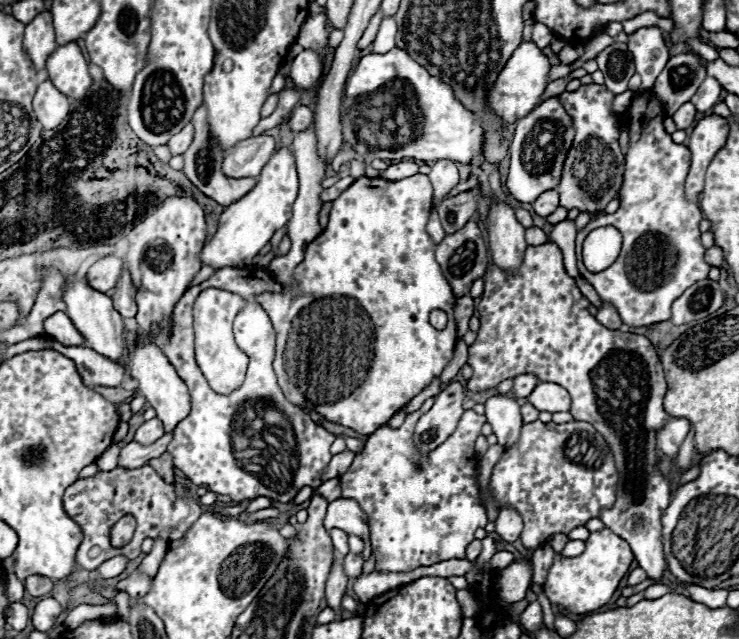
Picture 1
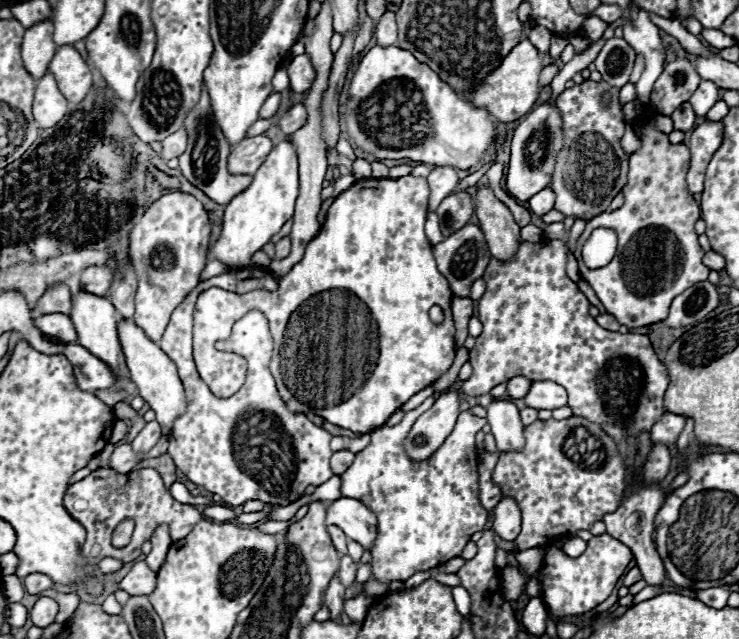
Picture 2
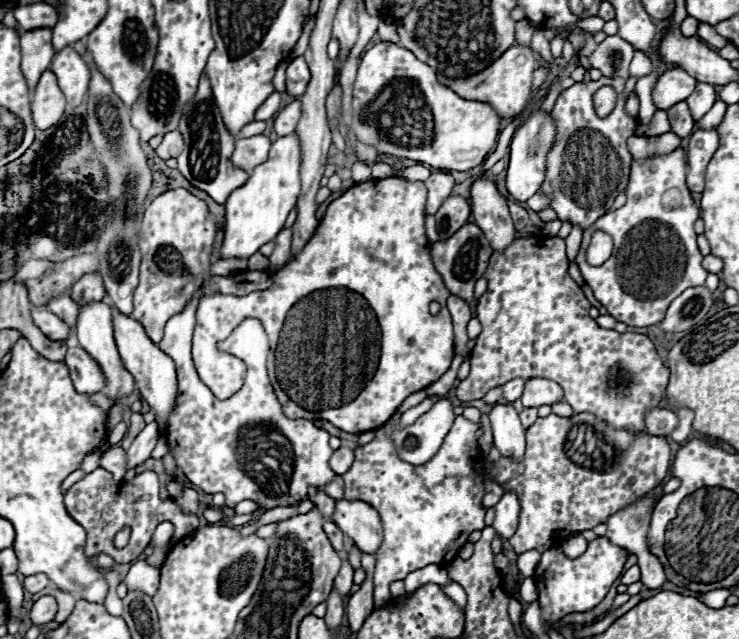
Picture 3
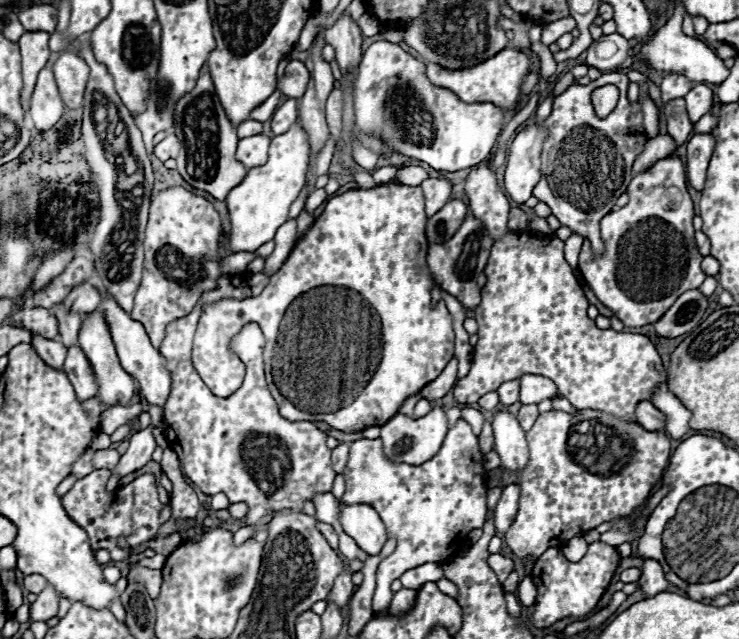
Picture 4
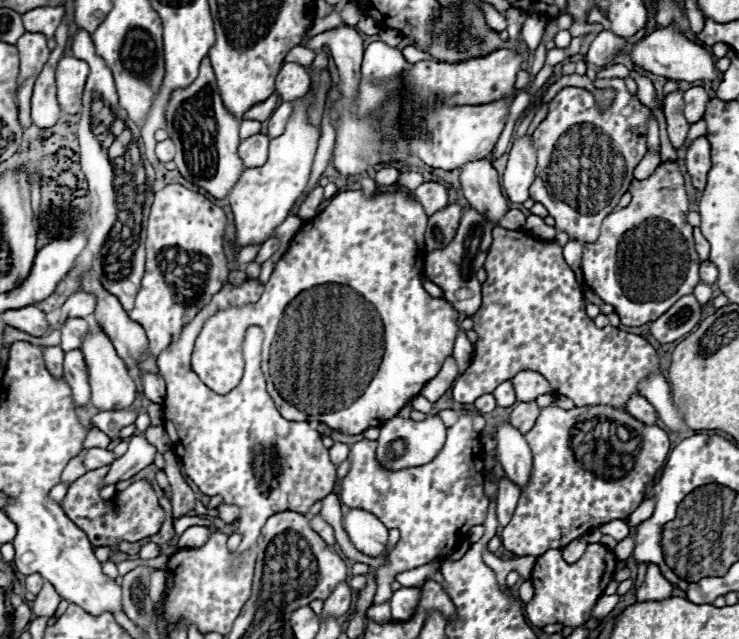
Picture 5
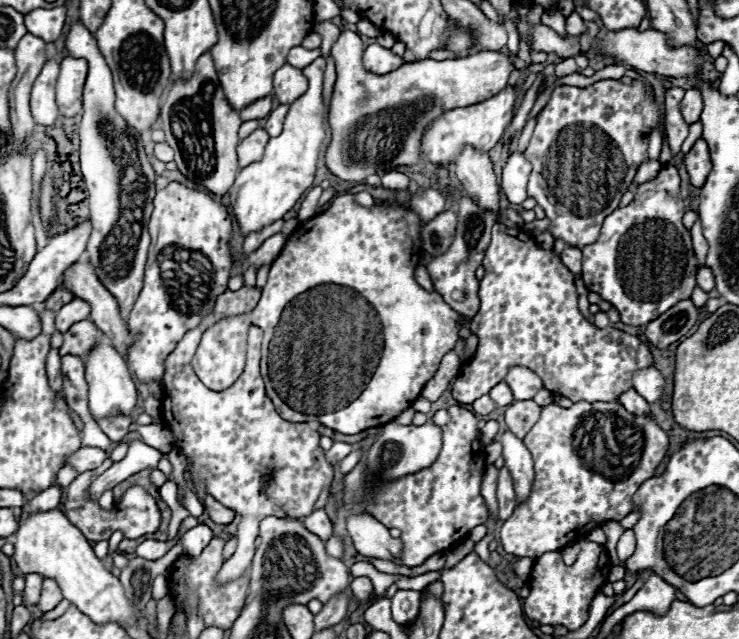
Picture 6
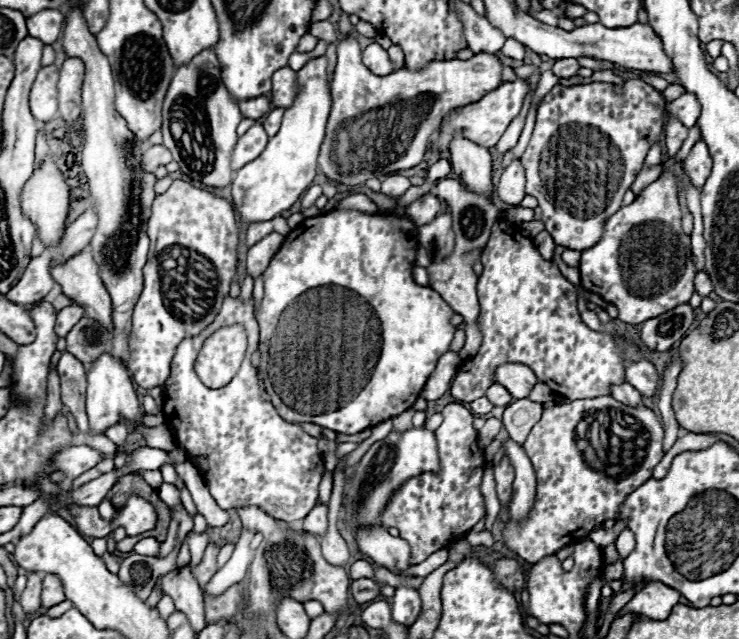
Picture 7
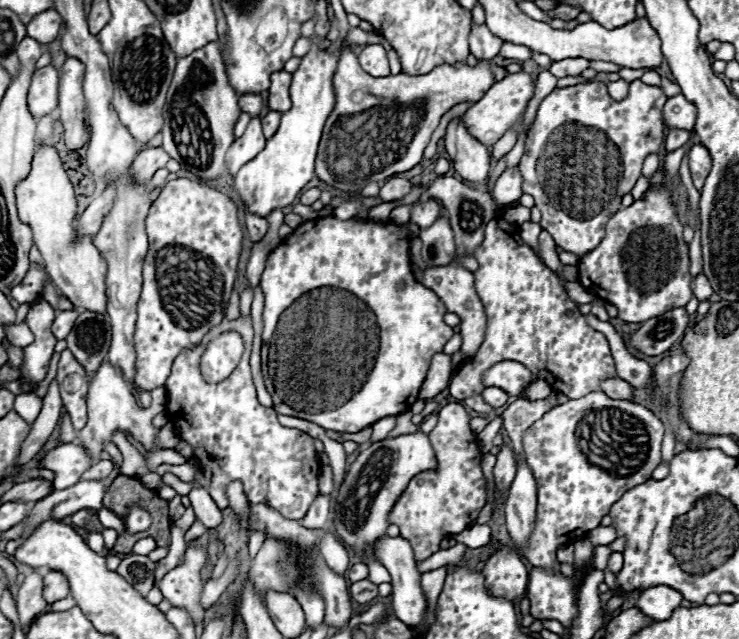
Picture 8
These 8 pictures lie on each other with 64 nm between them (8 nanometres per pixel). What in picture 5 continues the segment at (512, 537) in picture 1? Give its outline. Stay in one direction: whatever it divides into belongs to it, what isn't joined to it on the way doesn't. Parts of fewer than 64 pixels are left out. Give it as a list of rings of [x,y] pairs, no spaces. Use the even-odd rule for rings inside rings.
[[[502,478],[498,484],[498,498],[496,498],[496,504],[498,504],[496,514],[498,514],[498,524],[502,528],[512,520],[518,498],[520,498],[520,488],[508,478]]]

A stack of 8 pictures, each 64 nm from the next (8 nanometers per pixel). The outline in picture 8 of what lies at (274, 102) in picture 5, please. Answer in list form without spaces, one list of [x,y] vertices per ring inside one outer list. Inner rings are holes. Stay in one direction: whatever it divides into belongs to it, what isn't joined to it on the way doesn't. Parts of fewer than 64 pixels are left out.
[[[242,94],[240,98],[238,98],[238,102],[240,102],[240,108],[242,108],[242,112],[248,112],[250,116],[260,116],[260,112],[264,110],[264,98],[260,96],[260,94]]]

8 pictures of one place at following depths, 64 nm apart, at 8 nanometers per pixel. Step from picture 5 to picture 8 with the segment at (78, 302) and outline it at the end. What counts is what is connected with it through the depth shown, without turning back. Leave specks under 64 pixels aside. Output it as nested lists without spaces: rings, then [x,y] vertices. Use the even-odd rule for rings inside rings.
[[[60,310],[60,312],[56,314],[54,324],[52,324],[54,336],[56,336],[58,340],[64,340],[64,338],[70,334],[70,330],[72,330],[72,326],[74,326],[74,322],[76,322],[78,316],[80,316],[78,310]]]

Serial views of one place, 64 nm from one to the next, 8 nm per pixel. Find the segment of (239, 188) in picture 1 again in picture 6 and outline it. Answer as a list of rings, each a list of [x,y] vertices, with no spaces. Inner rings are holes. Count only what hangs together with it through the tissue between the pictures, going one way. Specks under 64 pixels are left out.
[[[206,52],[198,58],[194,76],[186,82],[174,82],[170,94],[160,110],[168,142],[174,148],[174,162],[178,170],[192,182],[208,188],[216,196],[224,196],[240,172],[236,146],[240,142],[240,114],[230,108],[220,88],[212,56]]]

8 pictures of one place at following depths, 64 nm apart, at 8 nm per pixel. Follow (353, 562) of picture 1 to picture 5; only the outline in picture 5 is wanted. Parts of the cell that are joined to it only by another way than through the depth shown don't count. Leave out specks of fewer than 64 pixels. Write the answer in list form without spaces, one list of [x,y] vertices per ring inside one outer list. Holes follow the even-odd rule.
[[[340,582],[334,592],[324,600],[324,610],[320,614],[320,618],[326,618],[326,616],[342,616],[348,612],[350,608],[350,602],[352,602],[352,590],[348,586],[348,582]]]

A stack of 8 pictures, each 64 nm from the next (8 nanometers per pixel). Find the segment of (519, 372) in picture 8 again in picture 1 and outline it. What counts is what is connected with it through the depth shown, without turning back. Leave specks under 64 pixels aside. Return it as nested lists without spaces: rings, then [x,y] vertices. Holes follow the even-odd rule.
[[[542,382],[540,386],[536,386],[536,390],[528,396],[528,402],[532,402],[532,406],[536,406],[540,412],[568,412],[572,406],[570,394],[552,382]]]

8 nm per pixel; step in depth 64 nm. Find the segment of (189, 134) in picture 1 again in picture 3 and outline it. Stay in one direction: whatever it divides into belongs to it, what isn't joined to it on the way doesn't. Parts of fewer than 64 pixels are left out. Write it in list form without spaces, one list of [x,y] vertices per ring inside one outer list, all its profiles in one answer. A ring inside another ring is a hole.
[[[178,130],[170,132],[164,136],[162,144],[156,148],[156,154],[162,158],[162,160],[168,160],[168,158],[178,158],[180,150],[184,148],[184,138]]]

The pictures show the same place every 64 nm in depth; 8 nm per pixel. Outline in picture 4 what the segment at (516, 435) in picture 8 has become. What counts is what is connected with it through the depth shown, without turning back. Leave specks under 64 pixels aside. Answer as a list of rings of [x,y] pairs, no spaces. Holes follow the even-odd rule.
[[[532,404],[532,406],[522,406],[520,412],[516,414],[516,418],[518,418],[518,422],[520,422],[520,426],[522,426],[524,430],[530,430],[532,424],[536,422],[536,418],[538,418],[538,408],[536,408],[536,404]]]

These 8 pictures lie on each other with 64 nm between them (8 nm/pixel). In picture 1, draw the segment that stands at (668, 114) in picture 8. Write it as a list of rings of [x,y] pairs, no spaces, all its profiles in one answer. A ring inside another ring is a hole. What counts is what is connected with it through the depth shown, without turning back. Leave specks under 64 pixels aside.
[[[708,76],[704,80],[704,84],[700,86],[700,90],[692,96],[692,104],[696,106],[698,112],[706,112],[706,110],[710,110],[718,102],[720,92],[722,92],[722,86],[718,84],[718,80]]]

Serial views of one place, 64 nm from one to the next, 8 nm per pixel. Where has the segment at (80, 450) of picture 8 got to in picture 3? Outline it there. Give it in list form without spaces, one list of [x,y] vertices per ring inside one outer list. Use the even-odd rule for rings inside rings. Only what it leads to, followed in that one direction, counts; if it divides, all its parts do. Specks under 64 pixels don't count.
[[[114,446],[110,448],[108,452],[102,454],[100,458],[100,466],[106,468],[108,472],[114,474],[114,480],[122,480],[124,474],[126,474],[126,466],[128,466],[128,460],[126,460],[126,450],[122,446]]]

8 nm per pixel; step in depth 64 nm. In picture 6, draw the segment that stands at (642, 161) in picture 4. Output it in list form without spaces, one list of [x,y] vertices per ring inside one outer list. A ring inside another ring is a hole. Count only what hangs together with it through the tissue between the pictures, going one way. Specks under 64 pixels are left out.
[[[646,158],[640,166],[638,166],[638,172],[636,172],[636,178],[634,178],[634,186],[638,186],[640,182],[648,182],[652,178],[656,178],[656,174],[660,172],[662,164],[658,160],[650,160]]]

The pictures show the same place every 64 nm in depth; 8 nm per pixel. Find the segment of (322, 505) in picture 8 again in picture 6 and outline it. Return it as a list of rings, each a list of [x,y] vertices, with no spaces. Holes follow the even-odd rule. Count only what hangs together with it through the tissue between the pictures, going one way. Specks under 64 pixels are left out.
[[[314,510],[310,516],[304,518],[304,526],[314,532],[316,536],[320,536],[322,540],[328,540],[332,536],[332,522],[328,520],[326,512],[324,510]]]

